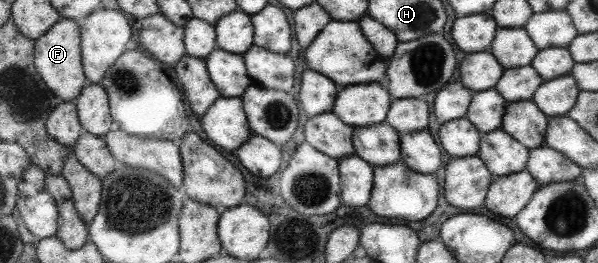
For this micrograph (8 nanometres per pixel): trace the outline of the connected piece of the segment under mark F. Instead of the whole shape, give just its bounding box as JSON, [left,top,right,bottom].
[34,18,86,101]

